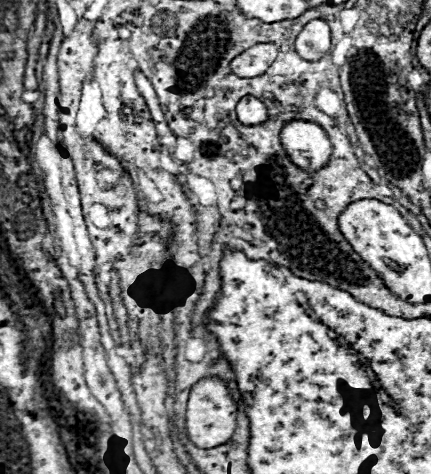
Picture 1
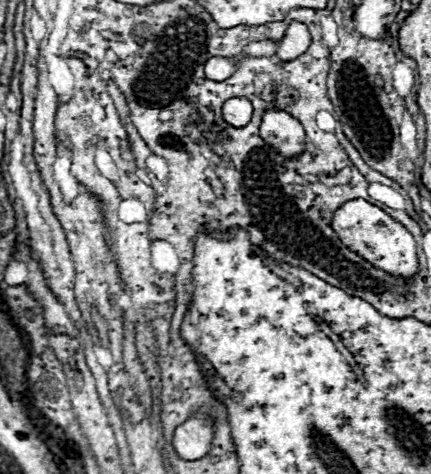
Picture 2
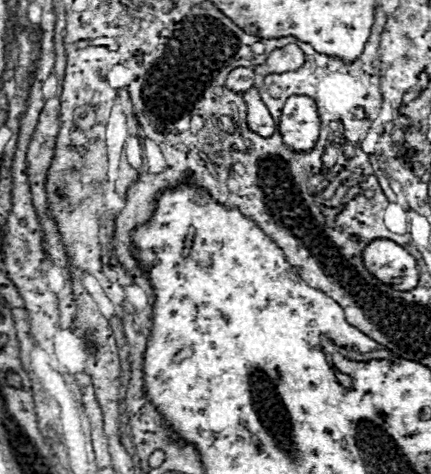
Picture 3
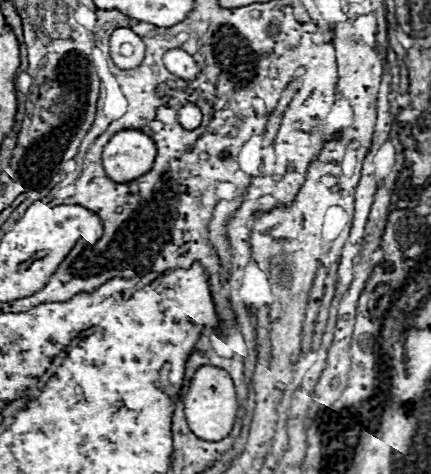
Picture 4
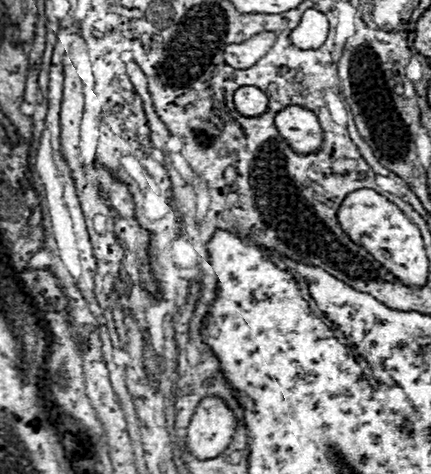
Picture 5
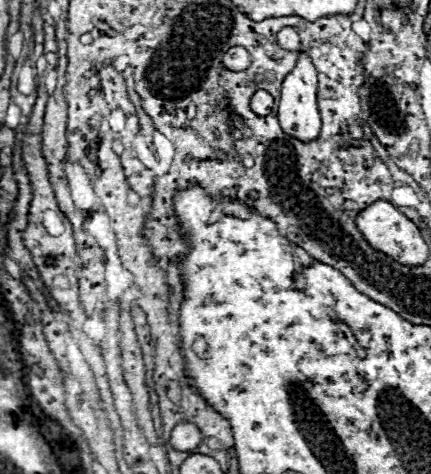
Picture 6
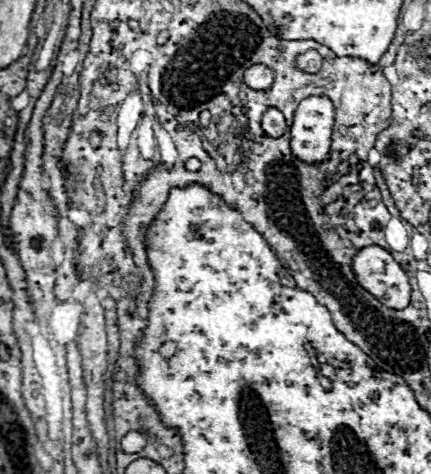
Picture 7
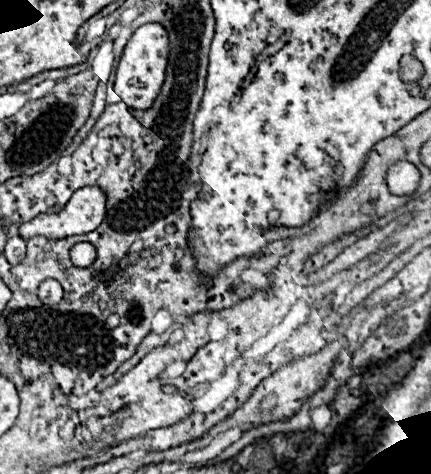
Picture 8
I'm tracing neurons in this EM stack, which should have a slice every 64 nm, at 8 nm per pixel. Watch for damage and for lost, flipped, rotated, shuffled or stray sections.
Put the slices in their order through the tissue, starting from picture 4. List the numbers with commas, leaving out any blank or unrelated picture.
4, 1, 5, 2, 8, 6, 7, 3

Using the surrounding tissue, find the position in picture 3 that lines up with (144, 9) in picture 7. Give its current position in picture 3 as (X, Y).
(119, 26)

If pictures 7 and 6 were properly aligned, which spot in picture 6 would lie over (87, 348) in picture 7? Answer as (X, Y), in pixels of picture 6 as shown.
(118, 355)

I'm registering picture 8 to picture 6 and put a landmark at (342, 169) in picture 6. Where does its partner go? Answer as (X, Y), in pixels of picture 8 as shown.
(113, 154)

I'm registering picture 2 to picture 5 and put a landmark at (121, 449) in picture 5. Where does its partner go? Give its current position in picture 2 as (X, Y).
(112, 452)

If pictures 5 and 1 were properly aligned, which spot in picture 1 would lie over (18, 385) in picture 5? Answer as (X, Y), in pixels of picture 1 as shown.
(13, 376)

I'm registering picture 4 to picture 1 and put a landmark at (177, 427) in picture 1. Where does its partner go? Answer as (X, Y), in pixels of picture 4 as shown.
(247, 422)

